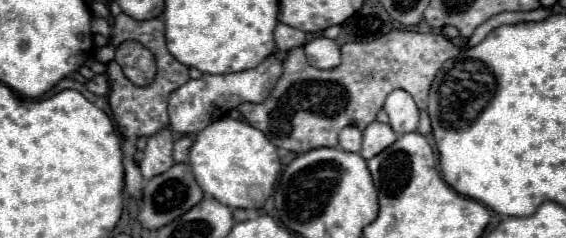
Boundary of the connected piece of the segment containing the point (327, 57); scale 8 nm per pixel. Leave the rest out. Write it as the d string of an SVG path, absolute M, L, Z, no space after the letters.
M317 37L317 39L309 41L303 49L305 49L307 61L311 63L311 67L333 69L333 67L337 67L341 63L339 45L329 37Z

